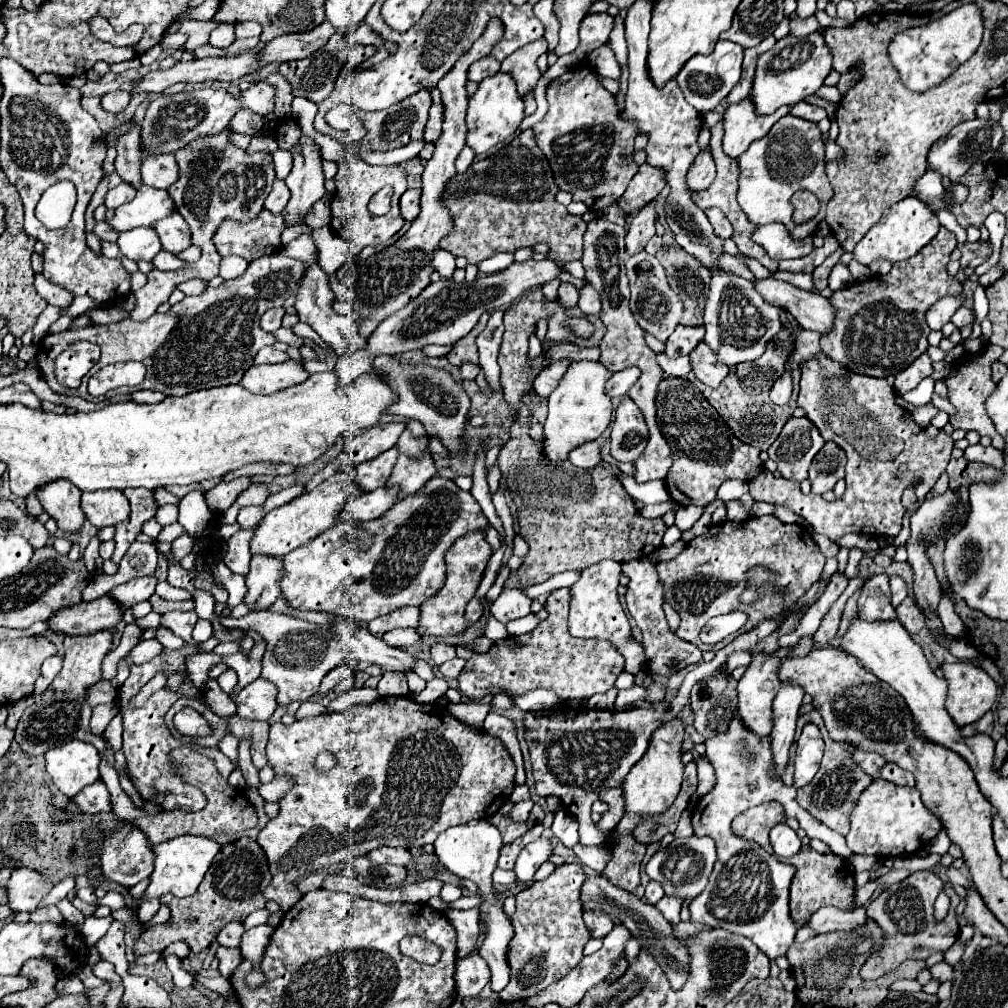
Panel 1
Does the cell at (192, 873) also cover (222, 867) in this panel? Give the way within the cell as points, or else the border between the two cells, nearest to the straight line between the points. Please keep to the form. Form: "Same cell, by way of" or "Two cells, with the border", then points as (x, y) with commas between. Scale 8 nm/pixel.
Two cells, with the border (160, 898), (167, 894), (172, 894), (179, 898), (193, 895), (198, 890), (204, 875), (213, 863), (214, 857), (221, 853), (223, 845)

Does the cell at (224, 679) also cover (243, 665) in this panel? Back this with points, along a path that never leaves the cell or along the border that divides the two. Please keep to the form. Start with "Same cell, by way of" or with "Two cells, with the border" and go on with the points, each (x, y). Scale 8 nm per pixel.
Two cells, with the border (228, 667), (234, 668), (234, 671), (236, 671), (237, 673), (237, 685), (232, 695), (230, 695)

